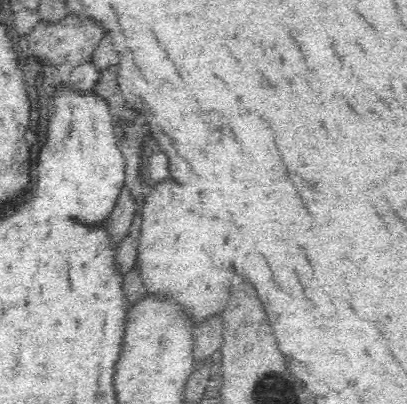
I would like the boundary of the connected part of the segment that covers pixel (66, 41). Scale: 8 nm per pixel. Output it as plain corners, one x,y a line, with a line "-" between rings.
67,16
52,24
39,21
32,31
25,35
25,38
31,50
31,56
37,57
41,65
49,67
71,65
76,68
90,61
103,39
103,31
99,31
99,27
95,27
95,22
90,19

